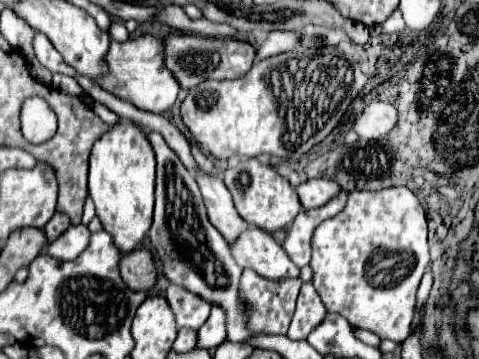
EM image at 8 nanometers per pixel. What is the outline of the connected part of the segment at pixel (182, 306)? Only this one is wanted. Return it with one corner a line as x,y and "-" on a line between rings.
170,284
166,290
166,300
174,312
176,324
178,328
192,328
198,330
206,318
210,316
210,304
202,298
198,298
196,294
188,292
186,288
178,286
178,284

